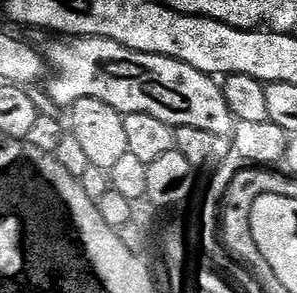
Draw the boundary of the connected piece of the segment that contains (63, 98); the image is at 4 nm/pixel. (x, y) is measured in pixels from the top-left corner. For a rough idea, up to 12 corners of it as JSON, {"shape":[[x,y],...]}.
{"shape":[[43,38],[32,94],[65,115],[229,135],[213,77],[107,38]]}

